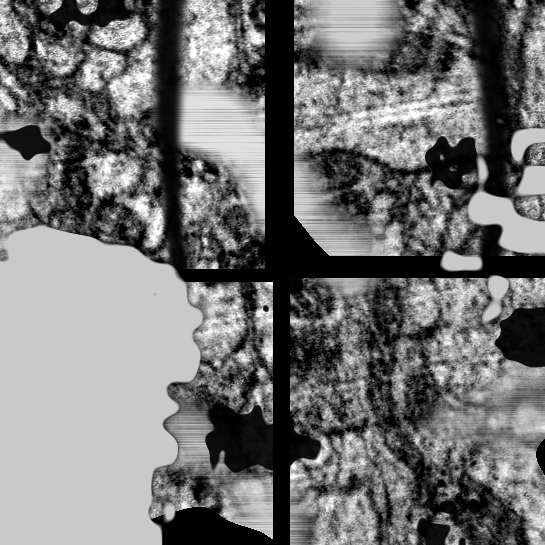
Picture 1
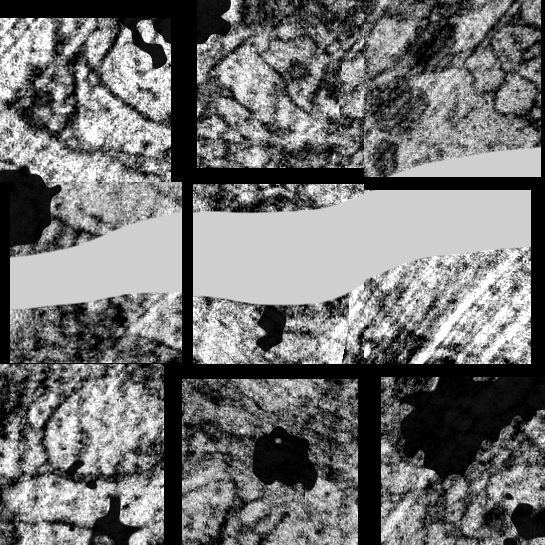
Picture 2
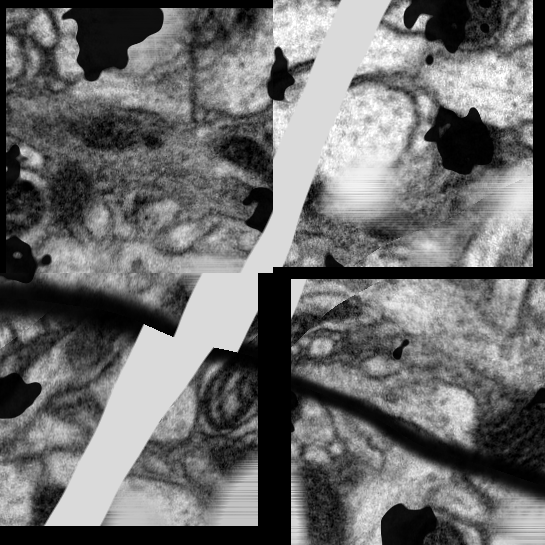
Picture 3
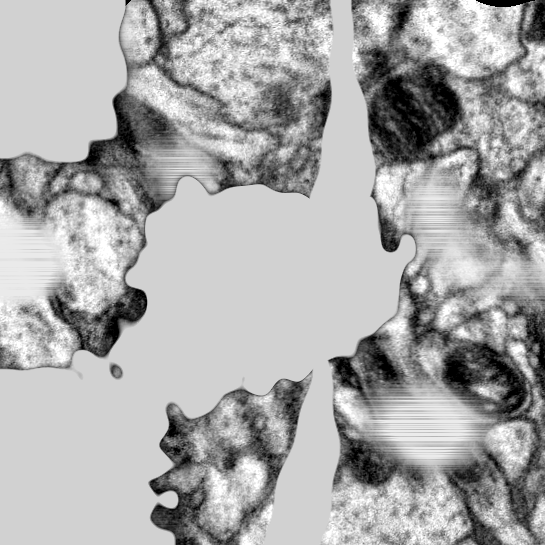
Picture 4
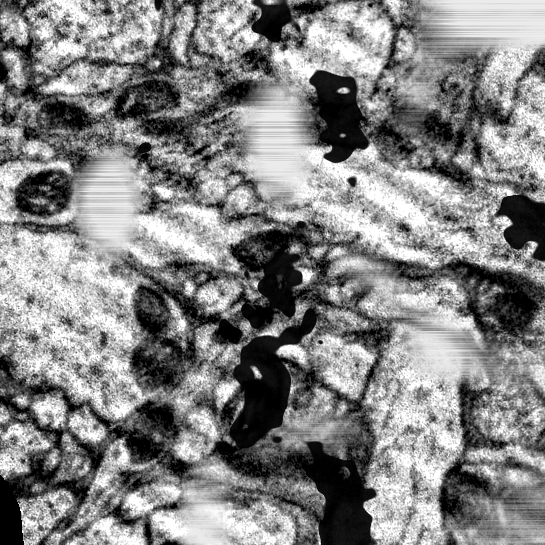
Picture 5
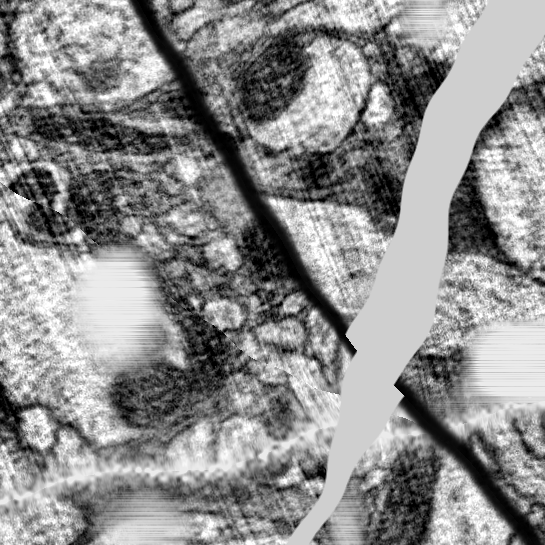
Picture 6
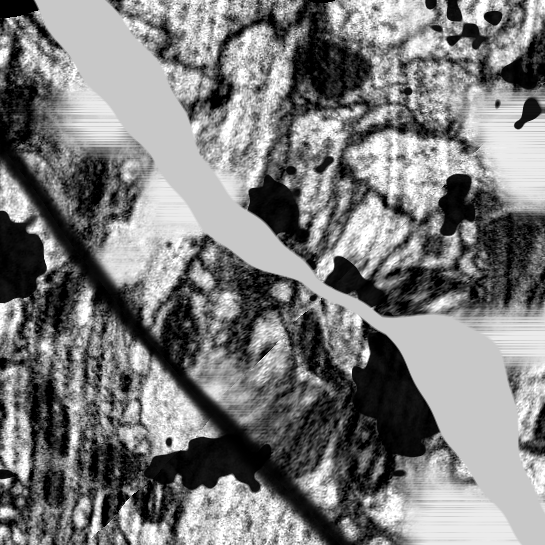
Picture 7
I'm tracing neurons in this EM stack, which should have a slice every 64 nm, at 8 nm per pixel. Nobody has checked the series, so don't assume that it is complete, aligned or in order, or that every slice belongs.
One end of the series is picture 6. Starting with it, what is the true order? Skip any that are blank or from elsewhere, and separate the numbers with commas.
6, 1, 2, 5, 7, 3, 4

